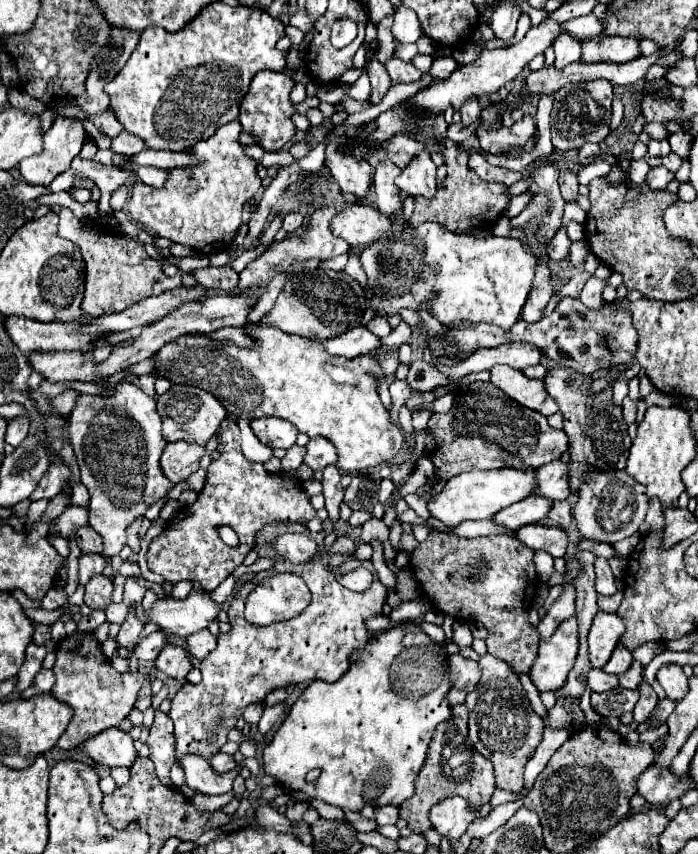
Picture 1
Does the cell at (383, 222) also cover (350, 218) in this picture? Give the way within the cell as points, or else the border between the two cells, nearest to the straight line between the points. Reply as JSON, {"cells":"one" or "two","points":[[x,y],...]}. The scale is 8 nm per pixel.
{"cells":"one","points":[[366,218]]}

